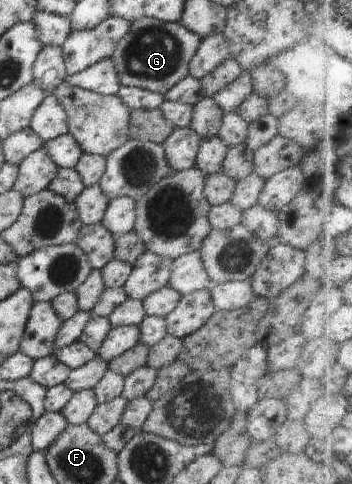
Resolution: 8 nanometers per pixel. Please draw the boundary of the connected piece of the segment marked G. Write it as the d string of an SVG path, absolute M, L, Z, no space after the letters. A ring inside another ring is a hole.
M140 18L131 22L130 31L112 54L122 86L140 87L164 95L175 83L189 75L189 63L200 47L201 37L180 22Z

